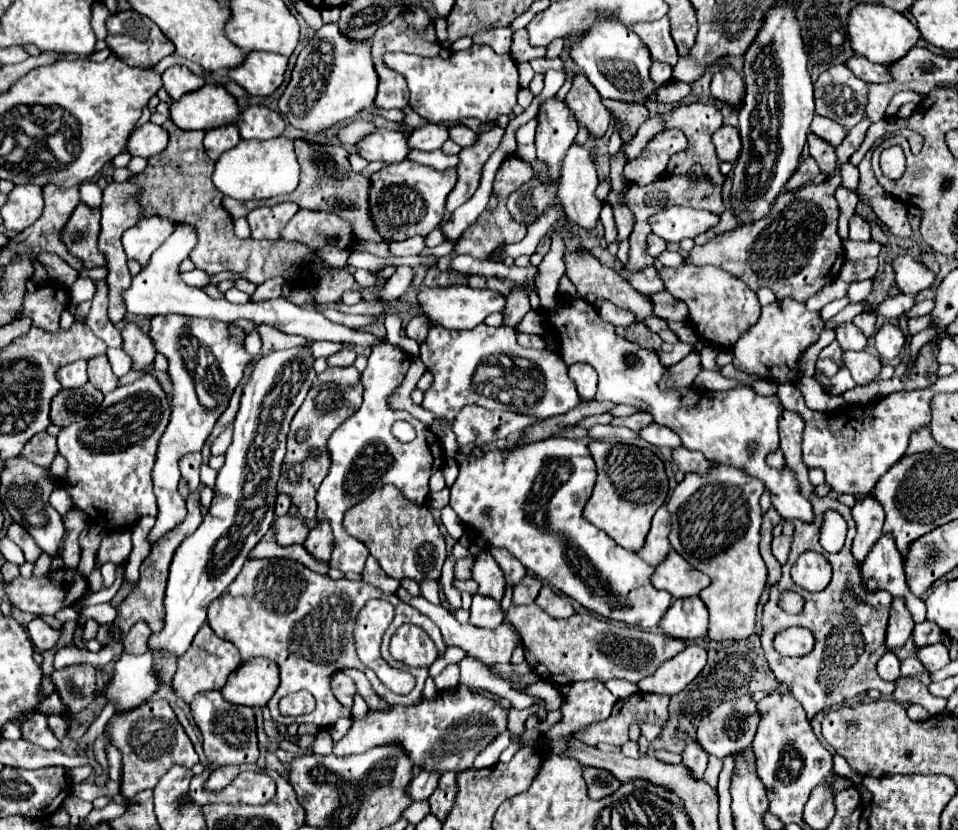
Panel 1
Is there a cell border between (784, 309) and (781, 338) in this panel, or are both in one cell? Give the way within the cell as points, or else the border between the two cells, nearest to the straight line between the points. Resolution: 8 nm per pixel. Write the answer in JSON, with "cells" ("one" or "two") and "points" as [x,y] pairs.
{"cells":"one","points":[[782,326]]}

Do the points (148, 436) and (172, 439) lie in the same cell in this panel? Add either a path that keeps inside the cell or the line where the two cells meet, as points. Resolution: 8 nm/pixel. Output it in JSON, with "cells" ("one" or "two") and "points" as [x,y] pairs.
{"cells":"two","points":[[152,477],[156,460],[156,449],[158,449],[159,440],[163,435],[164,429],[168,426],[172,412],[170,399]]}

